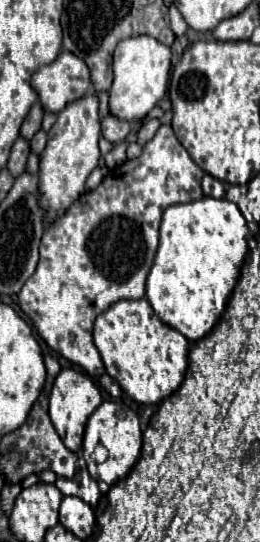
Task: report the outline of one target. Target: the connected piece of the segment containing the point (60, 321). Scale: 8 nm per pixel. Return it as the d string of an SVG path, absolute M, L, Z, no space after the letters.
M160 126L156 136L142 148L142 154L138 158L126 160L118 168L110 170L110 174L104 176L102 184L96 190L86 194L82 200L76 200L44 232L38 268L32 278L28 278L28 282L22 286L18 294L18 304L22 312L34 322L36 332L42 336L42 340L52 350L68 358L72 364L84 368L84 372L92 378L100 378L100 374L106 372L100 352L92 340L92 324L96 316L118 300L144 298L146 276L158 248L158 228L162 212L172 204L200 200L202 176L204 172L176 140L172 126Z

